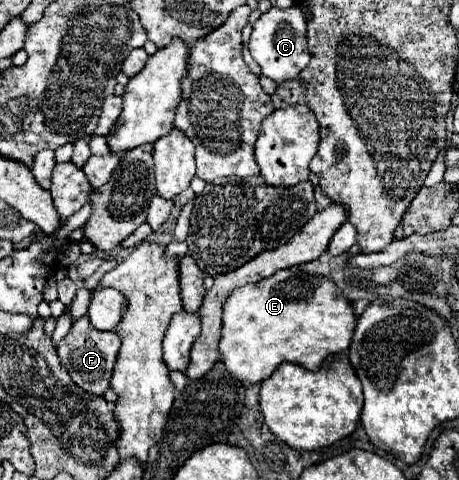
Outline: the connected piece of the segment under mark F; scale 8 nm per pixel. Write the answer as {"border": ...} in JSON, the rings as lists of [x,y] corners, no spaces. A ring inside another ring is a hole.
{"border":[[[87,315],[81,317],[77,323],[73,323],[67,337],[57,345],[57,355],[61,359],[61,365],[69,371],[69,377],[75,381],[77,387],[91,395],[105,395],[105,391],[111,387],[111,371],[119,353],[119,335],[115,331],[95,331],[91,329],[91,323],[87,321]]]}

